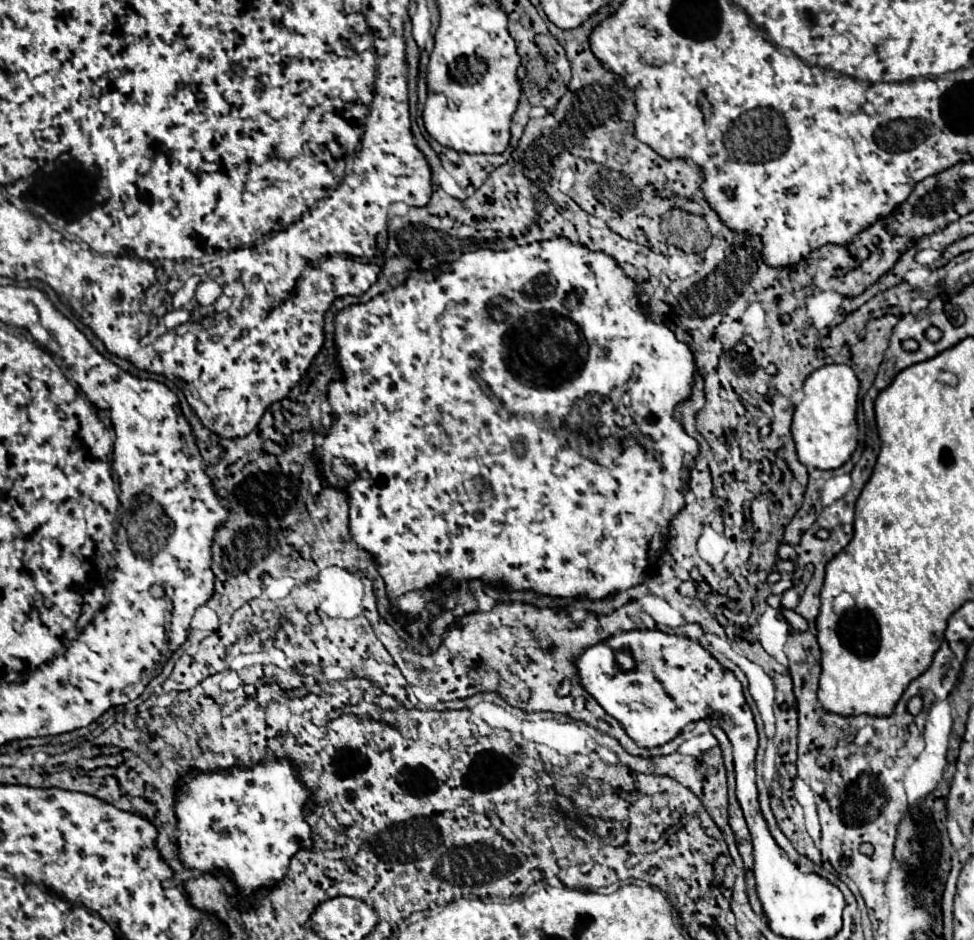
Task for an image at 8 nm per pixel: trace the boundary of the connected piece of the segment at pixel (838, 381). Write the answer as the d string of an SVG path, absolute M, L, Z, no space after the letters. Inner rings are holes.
M823 365L803 385L803 401L793 415L793 439L799 461L815 469L839 469L857 447L857 395L859 379L849 365Z

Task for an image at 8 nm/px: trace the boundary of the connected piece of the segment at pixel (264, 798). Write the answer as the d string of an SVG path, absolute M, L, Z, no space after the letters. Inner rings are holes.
M287 759L265 761L251 769L233 767L231 771L217 773L193 771L179 781L177 791L175 813L179 819L179 859L191 869L193 877L215 869L227 871L241 893L249 897L261 887L279 883L287 873L289 859L301 847L311 847L311 829L305 823L305 815L311 807L311 791L297 781Z

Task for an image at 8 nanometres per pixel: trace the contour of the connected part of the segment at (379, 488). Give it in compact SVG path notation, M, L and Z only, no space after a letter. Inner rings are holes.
M567 237L535 241L525 247L513 247L507 251L477 249L461 255L453 263L443 263L427 271L411 271L405 283L373 297L367 303L349 305L343 311L339 311L335 315L335 345L337 345L337 359L343 377L331 381L327 387L327 401L331 405L331 413L335 415L335 419L329 433L323 435L321 447L315 449L317 465L324 477L325 485L339 487L347 492L351 539L359 545L359 549L365 549L373 555L375 567L379 569L379 575L387 585L387 595L391 597L391 611L403 613L403 619L407 621L403 629L413 639L423 639L429 633L431 621L437 617L437 613L433 613L437 605L427 595L439 583L439 579L451 583L451 589L461 587L465 581L481 579L489 587L503 587L507 591L535 591L537 595L543 597L563 597L563 599L587 597L593 601L607 599L615 593L627 591L647 581L651 569L655 567L655 559L649 557L651 539L657 529L661 527L669 529L671 521L685 509L683 489L689 487L689 471L695 467L699 455L699 443L693 437L689 437L683 425L673 417L675 405L691 397L697 365L691 349L685 343L677 341L675 333L665 323L653 321L651 309L639 301L637 283L623 273L623 269L617 265L617 261L611 255L603 251L591 251L585 245L569 241ZM509 369L535 371L531 375L539 379L531 381L531 375L527 375L529 379L527 383L525 377L515 377ZM617 387L625 389L625 393L619 401L607 399L605 405L601 407L599 433L609 435L613 433L615 425L623 427L629 425L631 421L637 421L639 431L653 441L653 447L651 451L647 451L635 439L623 441L619 457L605 467L599 465L597 461L585 459L581 453L573 451L567 445L565 435L557 435L557 431L561 431L563 415L555 419L555 413L557 411L569 413L573 401L583 397L585 393L597 391L599 395L609 395ZM335 459L343 459L355 471L357 477L351 479L351 483L347 483L343 480L343 475L333 471Z

